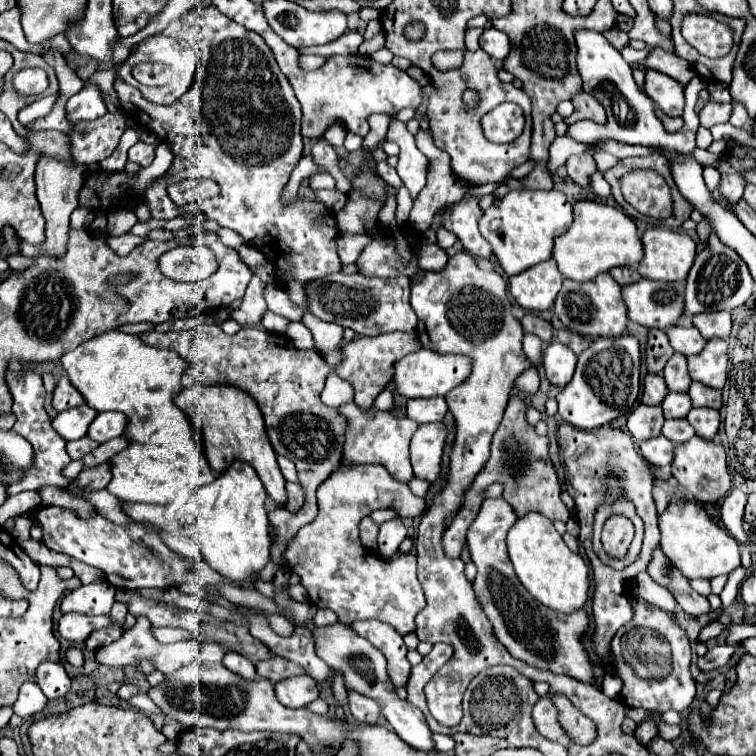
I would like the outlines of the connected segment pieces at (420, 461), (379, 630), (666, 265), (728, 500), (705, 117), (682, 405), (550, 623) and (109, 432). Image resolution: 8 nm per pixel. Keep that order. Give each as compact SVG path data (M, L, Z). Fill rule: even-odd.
M429 423L419 425L411 439L411 465L415 477L425 479L429 483L437 483L441 479L441 455L447 439L445 423Z
M375 619L355 621L349 625L359 637L365 637L371 645L375 645L387 659L387 673L395 687L405 687L411 663L407 661L407 647L403 637L391 627Z
M649 227L643 233L645 257L637 273L655 281L685 281L695 259L695 241L687 233Z
M731 489L727 497L721 503L721 519L729 533L737 539L739 543L745 543L748 540L745 529L743 529L744 511L747 502L747 495L739 489Z
M707 103L701 109L699 119L703 127L713 127L717 123L727 123L729 115L731 115L731 103Z
M667 393L661 403L665 419L683 419L691 411L691 399L687 393Z
M499 497L499 499L485 499L477 519L471 523L467 531L467 547L471 561L477 567L477 577L473 581L475 597L481 609L485 611L485 615L489 617L497 639L509 649L513 657L527 661L529 665L537 665L539 669L551 669L553 673L593 683L589 655L581 645L581 635L587 631L589 619L585 611L573 611L567 615L549 609L541 605L535 597L531 597L531 593L521 585L505 547L505 535L509 525L513 525L513 521L517 521L517 515L513 513L511 505L503 497ZM531 621L533 625L543 625L543 629L549 631L529 631Z
M117 411L97 413L97 417L91 421L91 425L87 429L87 437L97 443L105 443L113 437L119 437L123 433L125 425L127 425L127 419L123 417L123 413L117 413Z

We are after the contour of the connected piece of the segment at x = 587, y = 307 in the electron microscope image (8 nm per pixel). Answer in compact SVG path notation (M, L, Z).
M599 273L587 283L565 279L555 301L555 315L567 329L581 333L583 337L617 337L623 335L627 327L627 307L621 299L621 287L609 273Z

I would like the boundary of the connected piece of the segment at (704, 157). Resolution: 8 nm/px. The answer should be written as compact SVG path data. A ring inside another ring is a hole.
M695 149L695 151L693 151L693 157L697 157L697 161L699 161L703 167L713 167L713 169L717 169L717 171L719 171L719 167L721 167L721 157L715 155L715 153L709 153L709 151L705 151L705 149Z

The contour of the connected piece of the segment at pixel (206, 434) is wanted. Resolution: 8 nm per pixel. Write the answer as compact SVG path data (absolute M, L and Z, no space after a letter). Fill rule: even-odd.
M195 383L193 387L183 389L175 397L175 403L191 417L193 425L201 427L205 457L207 457L213 471L225 473L233 461L245 461L257 471L267 495L279 507L285 507L285 503L287 503L285 479L279 471L277 453L273 451L273 447L267 439L263 415L259 411L257 403L253 401L253 397L249 397L245 391L241 391L237 387L229 387L229 385L205 387L201 383Z

